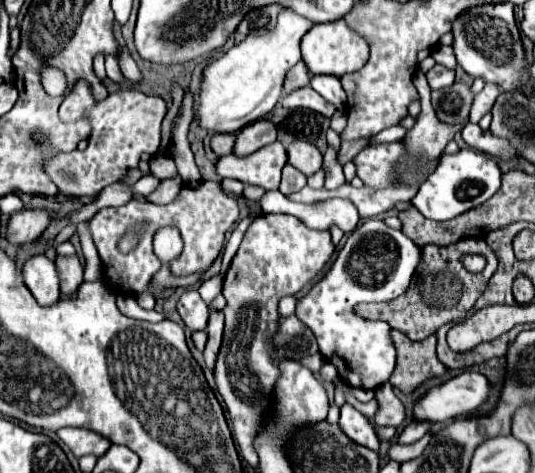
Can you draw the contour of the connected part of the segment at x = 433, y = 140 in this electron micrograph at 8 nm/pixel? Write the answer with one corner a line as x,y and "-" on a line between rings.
416,70
414,86
422,98
422,102
420,102
422,112
416,118
416,126
406,132
402,142
408,146
408,150
412,154
422,154
426,158
438,158
442,154
442,150
446,148
446,144
454,138
456,132
462,130
462,126
468,120
464,120
462,124
456,124
456,126
448,126
438,120
438,116
434,114
434,108
430,104
430,86
428,86
426,74
422,70

